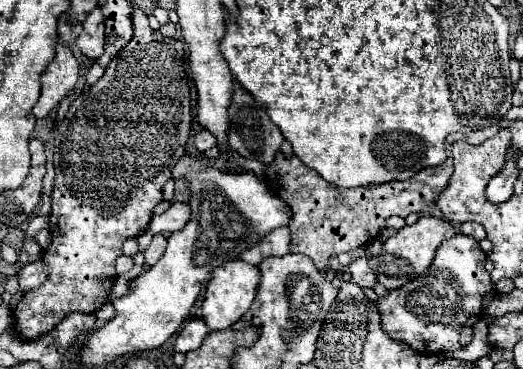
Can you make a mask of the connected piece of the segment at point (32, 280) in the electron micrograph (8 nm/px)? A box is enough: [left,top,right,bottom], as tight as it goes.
[17,259,47,292]

